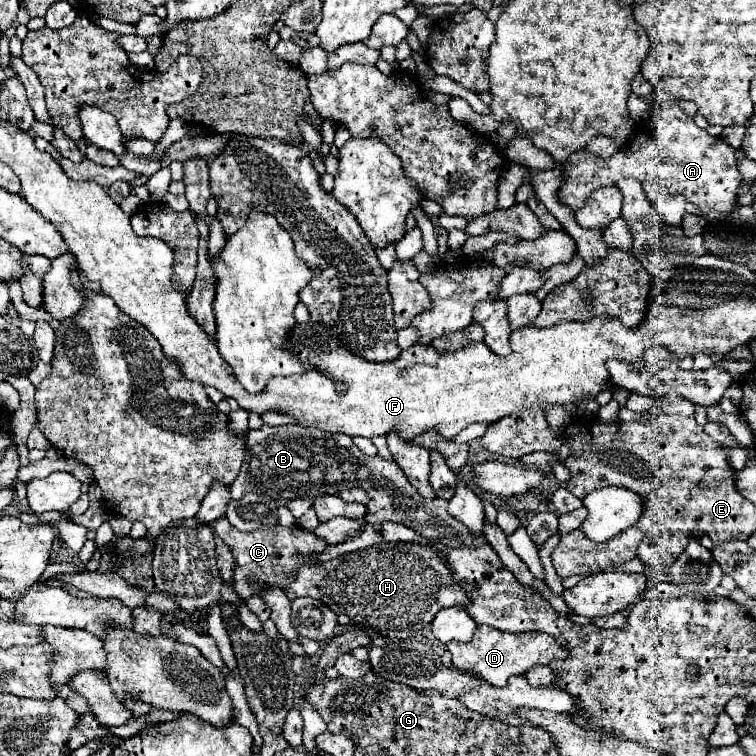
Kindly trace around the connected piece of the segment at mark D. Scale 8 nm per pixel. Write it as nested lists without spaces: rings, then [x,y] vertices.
[[[477,626],[471,642],[449,642],[447,650],[453,654],[453,666],[477,674],[493,686],[505,686],[509,676],[525,674],[533,664],[549,664],[553,658],[565,658],[569,652],[557,644],[557,640],[543,632],[509,634],[491,626]]]

